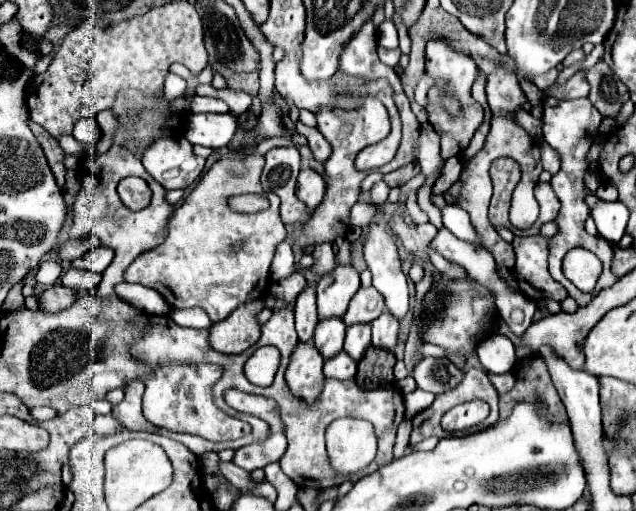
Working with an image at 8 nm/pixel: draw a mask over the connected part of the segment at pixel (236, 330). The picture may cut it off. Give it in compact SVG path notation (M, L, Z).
M252 301L232 311L224 321L214 323L208 333L210 347L218 353L242 353L252 347L260 337L260 325L256 313L262 309L262 301Z

